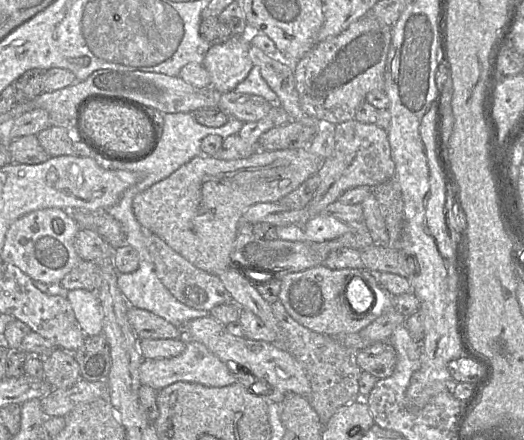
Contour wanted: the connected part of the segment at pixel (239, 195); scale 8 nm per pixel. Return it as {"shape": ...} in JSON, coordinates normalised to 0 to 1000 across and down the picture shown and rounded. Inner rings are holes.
{"shape":[[[588,334],[538,341],[496,339],[473,359],[447,364],[422,364],[382,350],[321,402],[261,439],[252,459],[254,484],[275,518],[311,543],[370,605],[416,627],[439,609],[439,575],[466,480],[489,461],[531,459],[588,402],[603,395],[618,366],[615,357],[594,348]]]}

